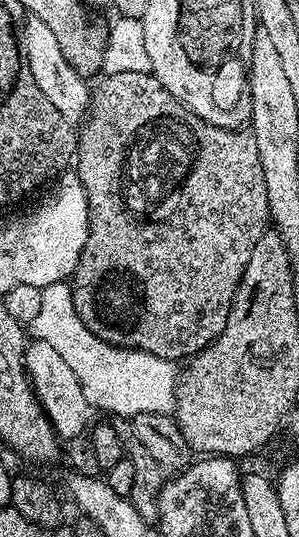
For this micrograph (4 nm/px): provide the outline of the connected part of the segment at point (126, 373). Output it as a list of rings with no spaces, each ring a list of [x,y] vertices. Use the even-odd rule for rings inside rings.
[[[70,282],[54,283],[43,288],[41,309],[29,325],[36,340],[53,345],[57,354],[69,364],[69,369],[85,389],[85,401],[93,409],[108,411],[111,417],[136,415],[166,415],[175,410],[177,367],[170,359],[153,357],[153,353],[134,351],[128,347],[110,347],[101,341],[81,321],[73,305]]]

